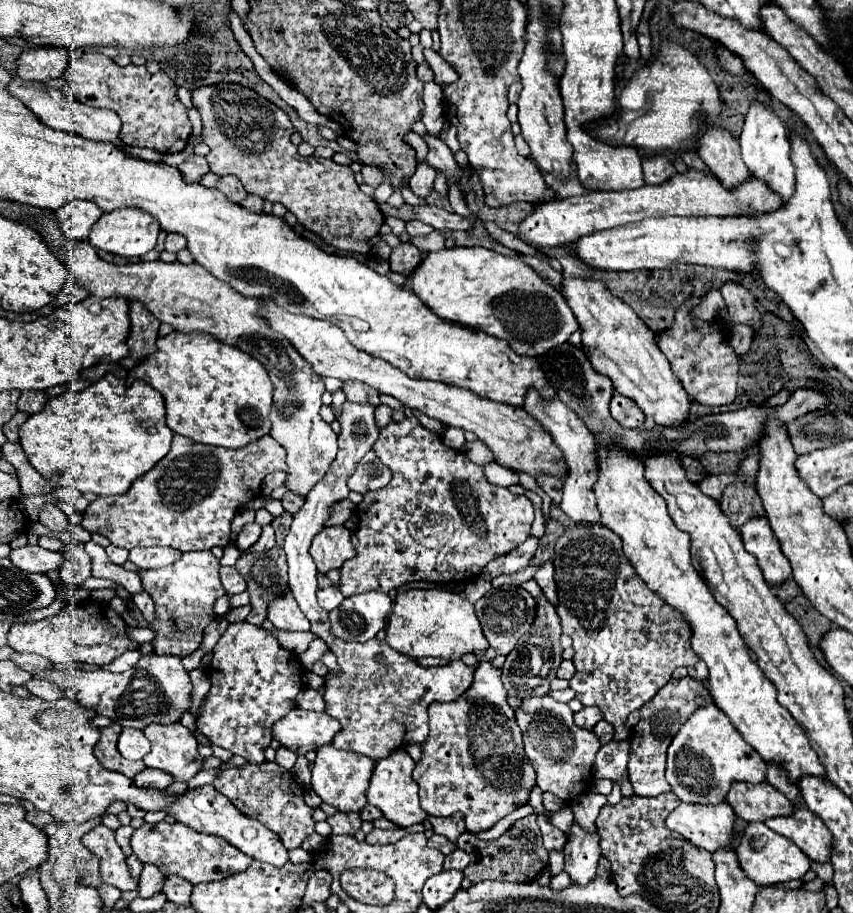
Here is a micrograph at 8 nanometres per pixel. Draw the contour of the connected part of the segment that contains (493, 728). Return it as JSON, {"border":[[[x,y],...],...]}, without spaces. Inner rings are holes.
{"border":[[[481,661],[475,669],[471,687],[451,703],[433,703],[429,707],[429,737],[423,743],[423,755],[413,769],[413,779],[419,785],[421,807],[429,815],[449,817],[453,813],[465,815],[467,831],[479,833],[491,829],[499,819],[527,803],[535,787],[535,769],[523,751],[523,735],[515,723],[515,711],[507,703],[507,693],[501,683],[501,669]]]}

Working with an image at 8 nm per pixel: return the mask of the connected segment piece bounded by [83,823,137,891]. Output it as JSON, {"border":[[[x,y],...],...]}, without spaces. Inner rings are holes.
{"border":[[[99,823],[89,833],[83,835],[83,845],[101,859],[99,867],[101,867],[101,877],[105,883],[109,883],[121,891],[137,889],[137,883],[131,879],[131,873],[127,869],[125,855],[121,853],[121,847],[117,845],[111,829],[107,829],[103,823]]]}

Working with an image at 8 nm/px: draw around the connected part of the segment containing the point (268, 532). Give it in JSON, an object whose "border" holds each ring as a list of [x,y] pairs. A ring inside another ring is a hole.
{"border":[[[265,525],[265,527],[263,527],[263,533],[261,533],[261,537],[259,537],[259,541],[257,541],[253,547],[249,547],[245,553],[263,553],[263,551],[269,551],[273,545],[275,545],[273,527],[271,527],[271,525]]]}

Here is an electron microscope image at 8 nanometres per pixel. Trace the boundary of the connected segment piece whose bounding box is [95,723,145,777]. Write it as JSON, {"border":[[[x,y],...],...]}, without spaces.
{"border":[[[111,723],[109,727],[101,729],[99,743],[95,745],[95,757],[103,763],[103,767],[111,771],[119,771],[127,777],[135,777],[139,771],[145,769],[143,761],[127,761],[117,751],[117,737],[121,733],[121,727],[117,723]]]}

